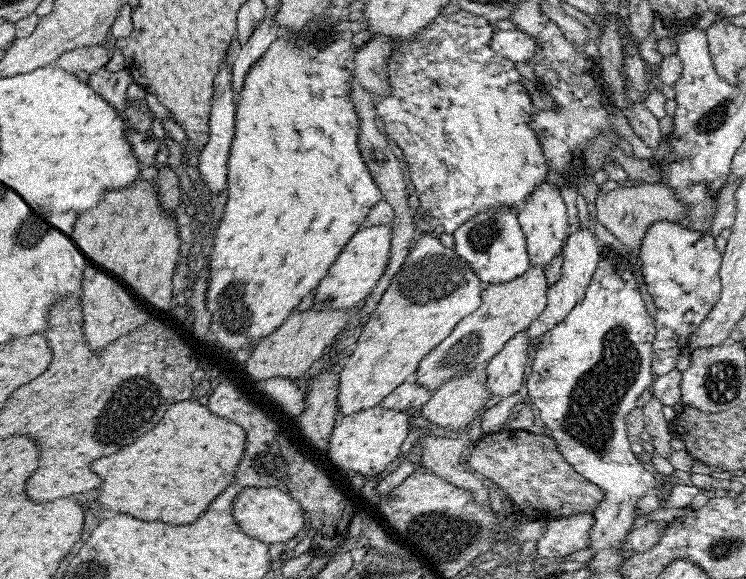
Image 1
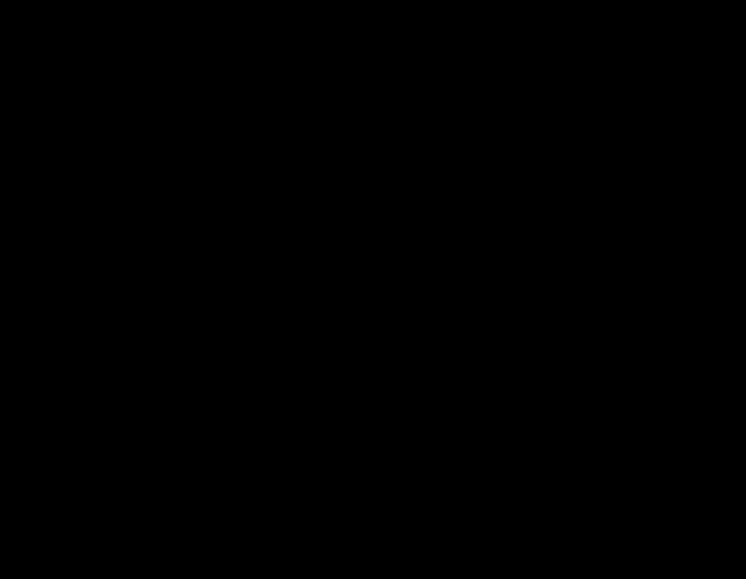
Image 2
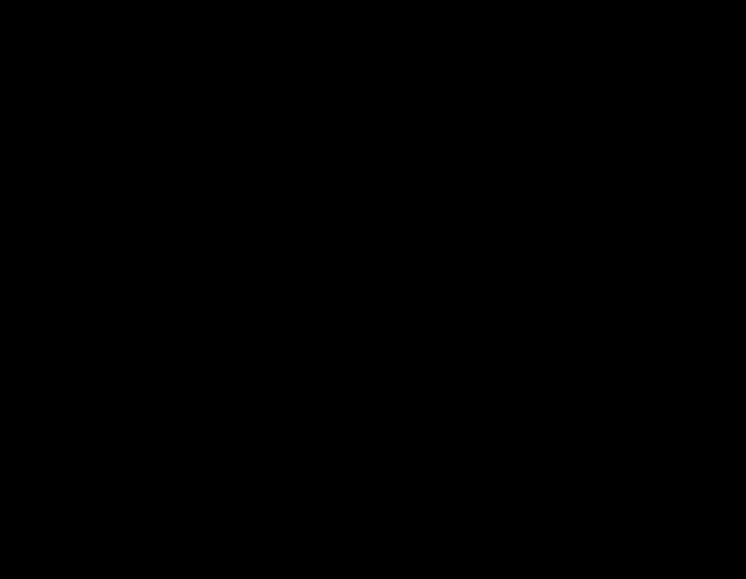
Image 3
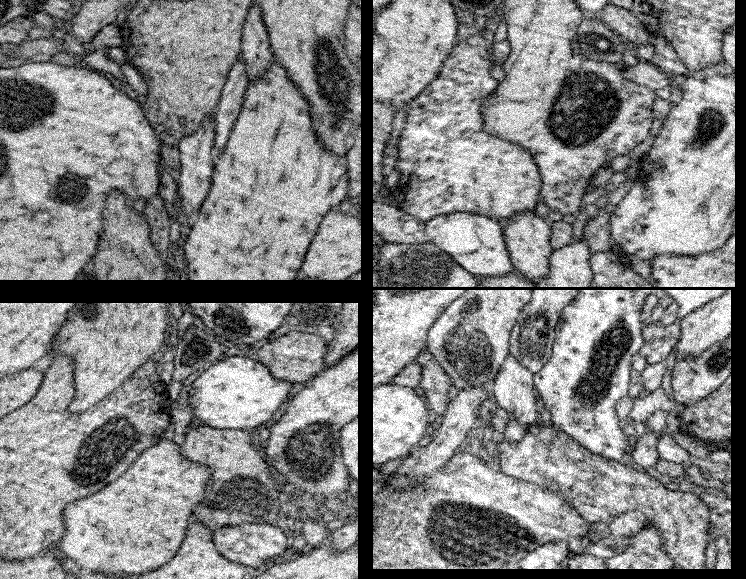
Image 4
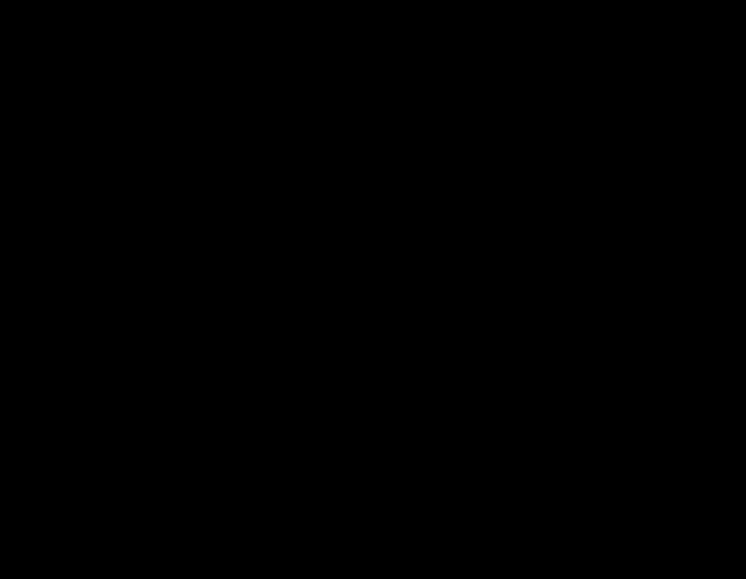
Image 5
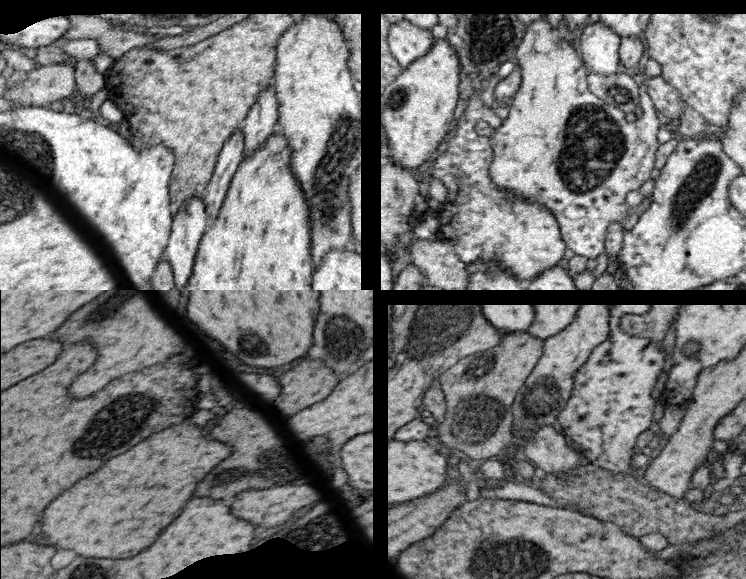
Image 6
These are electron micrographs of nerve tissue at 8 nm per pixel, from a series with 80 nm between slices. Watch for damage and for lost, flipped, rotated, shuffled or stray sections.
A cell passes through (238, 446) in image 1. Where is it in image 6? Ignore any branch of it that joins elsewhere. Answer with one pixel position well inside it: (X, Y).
(128, 504)

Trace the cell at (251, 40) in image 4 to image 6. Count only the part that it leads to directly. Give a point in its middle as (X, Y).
(260, 120)

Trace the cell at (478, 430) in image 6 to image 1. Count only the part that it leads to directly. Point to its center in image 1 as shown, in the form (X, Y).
(504, 310)

